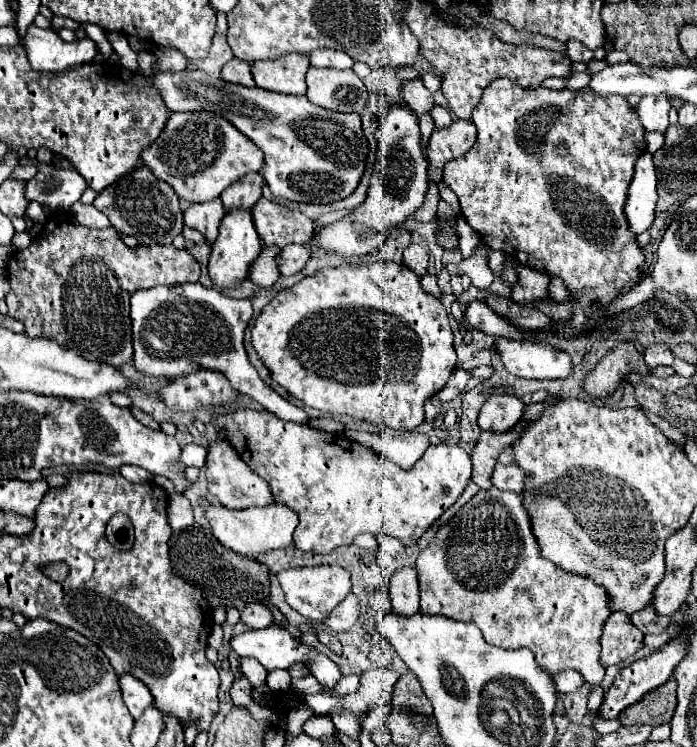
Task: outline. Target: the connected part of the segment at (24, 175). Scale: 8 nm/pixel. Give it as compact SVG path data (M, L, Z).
M28 164L28 166L16 166L14 170L12 170L12 174L10 174L10 178L14 178L14 180L30 180L30 178L34 178L36 176L36 172L38 172L38 168L34 166L34 164Z

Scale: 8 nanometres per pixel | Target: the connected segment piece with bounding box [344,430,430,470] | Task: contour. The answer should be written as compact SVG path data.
M344 430L344 434L350 440L376 450L380 456L392 460L394 464L398 464L404 470L412 468L418 462L418 458L426 452L426 448L430 446L428 436L418 434L418 432L392 436L384 432L374 434L374 432L362 432L362 430Z

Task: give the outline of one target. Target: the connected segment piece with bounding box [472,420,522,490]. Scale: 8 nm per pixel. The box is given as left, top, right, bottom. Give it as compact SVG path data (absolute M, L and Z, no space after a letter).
M522 420L516 424L514 430L504 432L504 434L482 432L480 442L476 444L476 448L474 448L474 452L472 452L472 464L474 464L472 482L474 482L480 490L492 488L490 474L492 474L492 468L496 466L498 454L500 454L504 448L512 446L512 442L518 438L520 426L522 426Z

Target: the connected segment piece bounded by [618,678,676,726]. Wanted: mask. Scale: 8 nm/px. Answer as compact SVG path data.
M670 678L660 688L648 692L640 702L626 708L618 720L622 722L622 726L632 724L660 726L672 720L674 710L676 710L676 680Z

